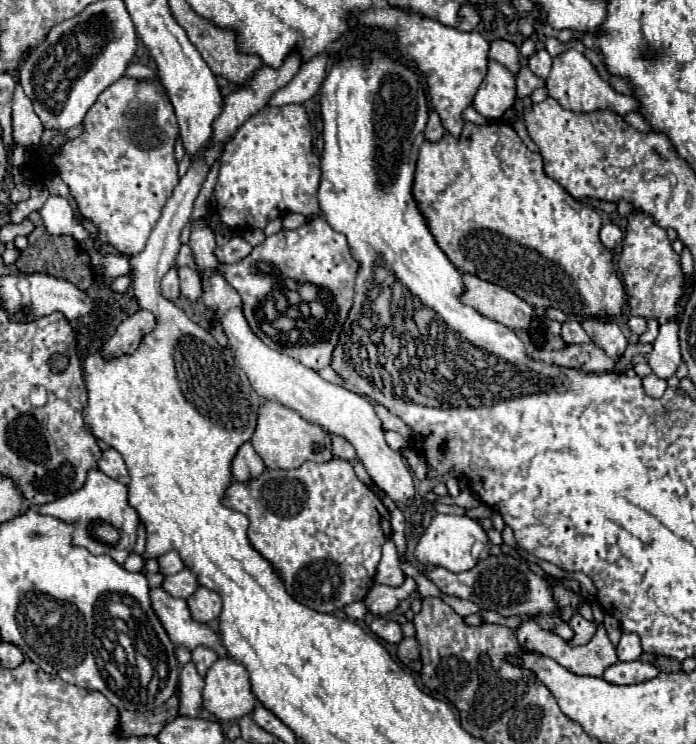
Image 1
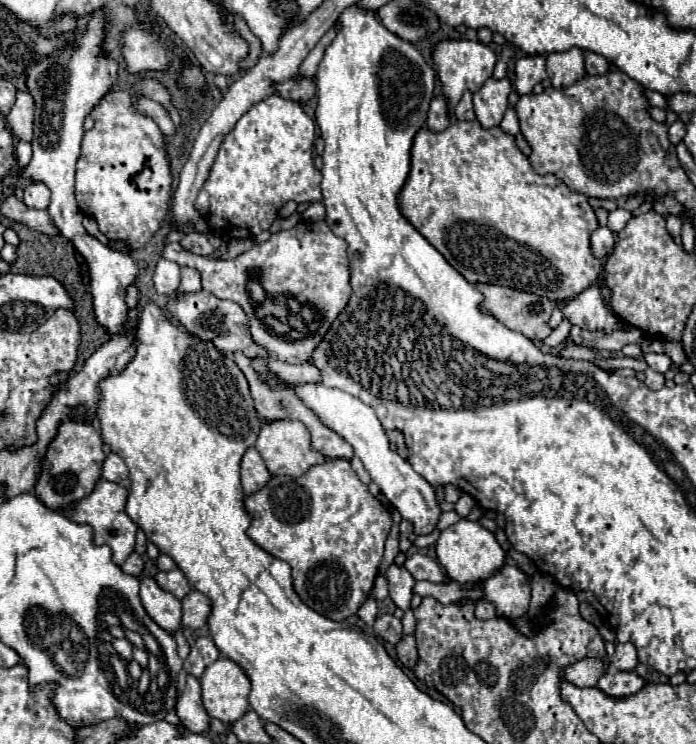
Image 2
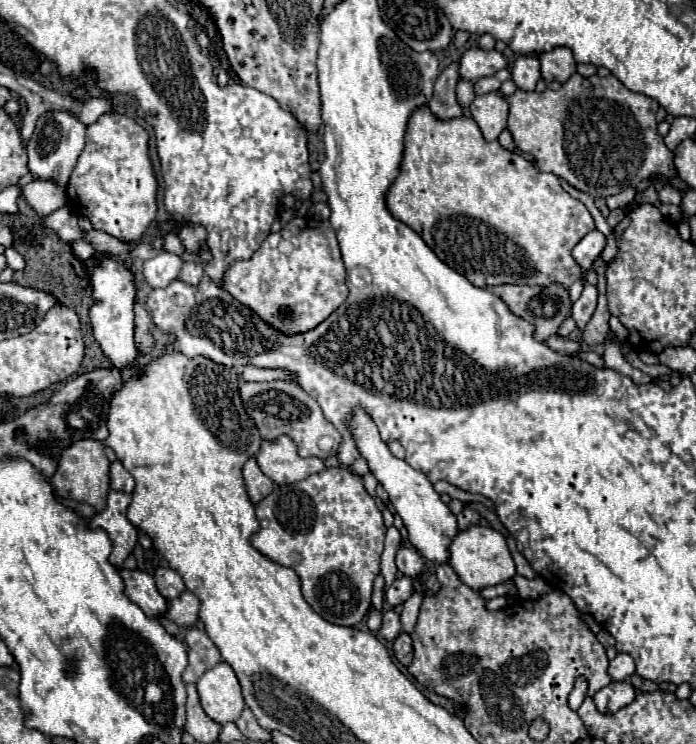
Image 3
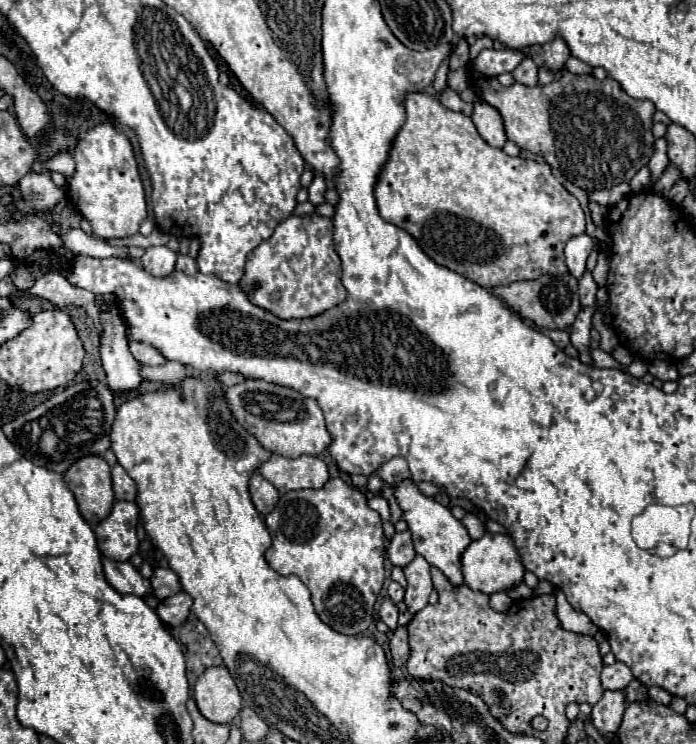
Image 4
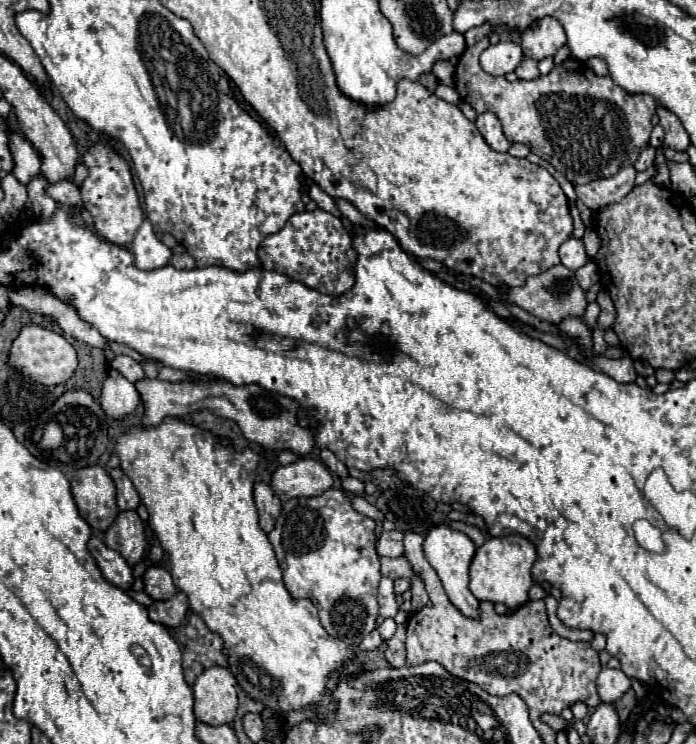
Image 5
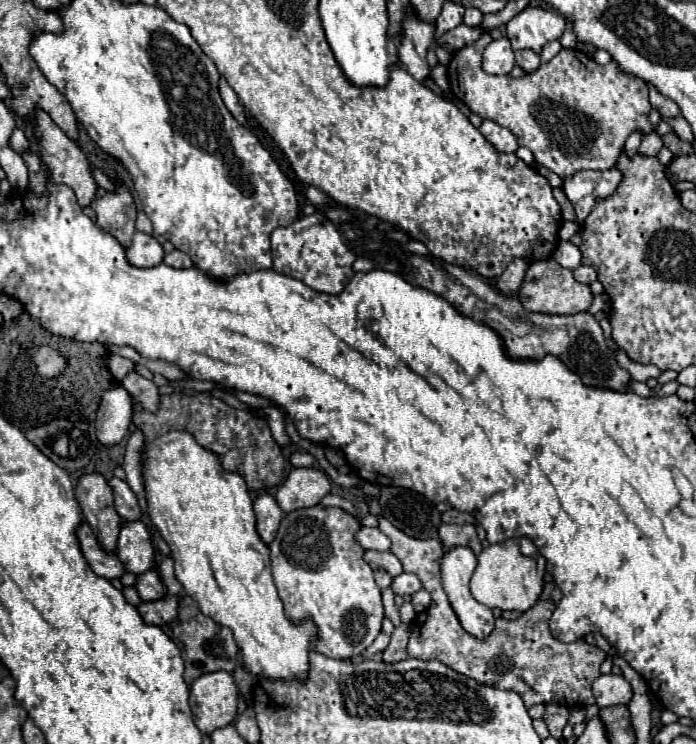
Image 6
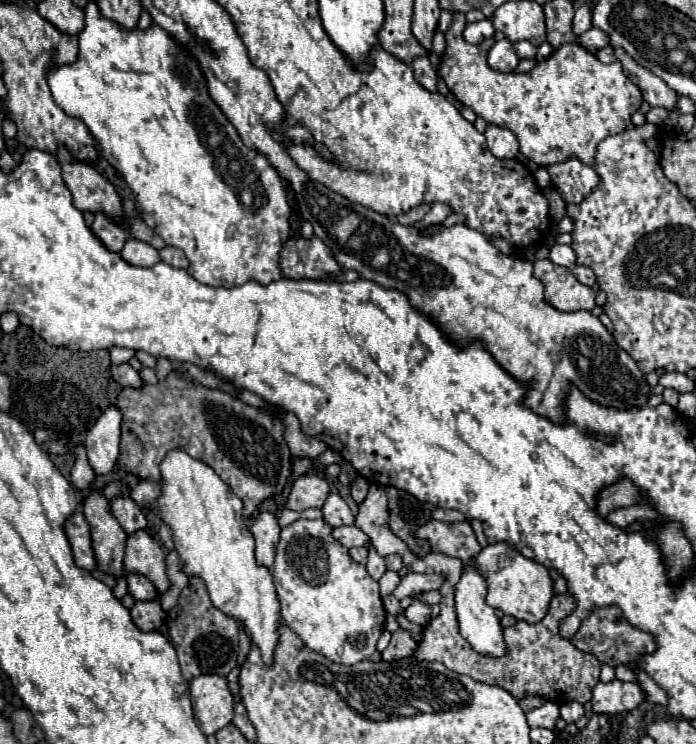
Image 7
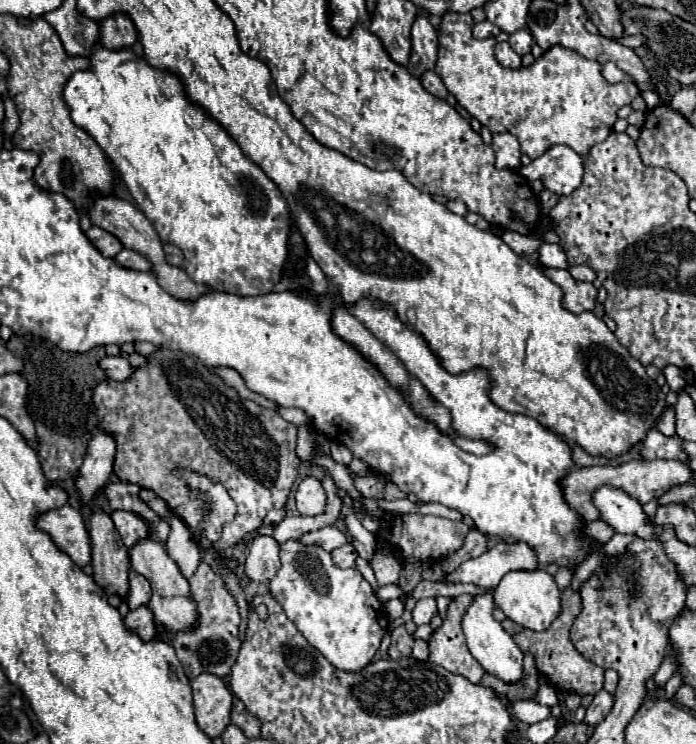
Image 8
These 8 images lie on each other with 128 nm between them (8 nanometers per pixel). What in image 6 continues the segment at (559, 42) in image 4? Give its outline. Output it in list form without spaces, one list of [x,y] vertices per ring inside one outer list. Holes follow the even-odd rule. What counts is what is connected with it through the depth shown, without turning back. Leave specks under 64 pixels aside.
[[[528,6],[506,24],[506,36],[514,50],[532,48],[540,52],[550,40],[558,40],[564,32],[566,20],[540,6]]]

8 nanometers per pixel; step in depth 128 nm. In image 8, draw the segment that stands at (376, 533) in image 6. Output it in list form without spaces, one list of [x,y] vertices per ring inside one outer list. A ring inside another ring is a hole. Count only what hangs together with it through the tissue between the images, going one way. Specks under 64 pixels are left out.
[[[326,526],[326,528],[314,530],[314,532],[302,534],[302,536],[298,538],[298,542],[304,544],[304,546],[314,544],[314,546],[330,552],[330,550],[346,544],[346,534],[344,534],[342,530],[338,530],[338,528],[334,528],[334,526]]]

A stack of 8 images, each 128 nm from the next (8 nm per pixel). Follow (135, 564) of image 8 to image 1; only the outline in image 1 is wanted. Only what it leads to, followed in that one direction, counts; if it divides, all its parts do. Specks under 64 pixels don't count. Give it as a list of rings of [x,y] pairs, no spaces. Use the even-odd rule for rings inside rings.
[[[90,470],[86,484],[82,490],[74,494],[66,494],[58,502],[50,502],[40,506],[42,514],[50,514],[64,522],[76,522],[74,530],[74,544],[90,550],[92,554],[110,554],[118,564],[122,564],[136,544],[136,528],[138,528],[138,514],[128,504],[126,486],[114,478],[108,478],[100,470]],[[98,522],[108,522],[112,528],[94,528]]]

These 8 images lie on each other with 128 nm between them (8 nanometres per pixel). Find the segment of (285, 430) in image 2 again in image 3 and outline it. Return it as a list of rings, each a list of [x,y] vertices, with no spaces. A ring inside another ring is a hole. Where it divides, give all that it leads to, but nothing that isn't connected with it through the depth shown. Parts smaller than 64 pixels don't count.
[[[286,436],[278,438],[276,442],[264,440],[256,456],[256,462],[260,470],[276,484],[294,484],[308,478],[310,474],[326,470],[320,458],[314,458],[314,456],[300,458],[294,442]]]

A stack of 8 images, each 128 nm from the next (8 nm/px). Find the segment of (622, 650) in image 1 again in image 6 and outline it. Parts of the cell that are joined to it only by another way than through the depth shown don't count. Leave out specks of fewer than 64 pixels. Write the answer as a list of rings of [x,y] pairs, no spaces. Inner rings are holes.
[[[616,674],[598,676],[592,684],[592,692],[594,692],[598,708],[630,704],[630,700],[632,700],[630,682],[624,676],[616,676]]]

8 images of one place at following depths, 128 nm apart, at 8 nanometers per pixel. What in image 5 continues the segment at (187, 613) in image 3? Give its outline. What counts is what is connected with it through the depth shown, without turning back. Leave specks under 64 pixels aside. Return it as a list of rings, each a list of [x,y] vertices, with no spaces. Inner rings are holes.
[[[178,592],[174,598],[164,602],[152,602],[148,606],[148,616],[152,622],[158,622],[162,626],[174,628],[178,626],[188,612],[188,598],[184,592]]]

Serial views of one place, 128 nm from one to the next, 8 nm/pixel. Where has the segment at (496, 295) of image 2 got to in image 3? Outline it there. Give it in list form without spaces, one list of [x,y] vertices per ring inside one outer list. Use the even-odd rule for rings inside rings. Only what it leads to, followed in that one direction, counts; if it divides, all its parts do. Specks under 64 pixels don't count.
[[[502,284],[502,286],[488,286],[486,288],[492,294],[498,294],[514,314],[520,318],[528,320],[530,324],[536,326],[536,338],[538,340],[548,340],[548,336],[556,334],[560,324],[572,316],[572,300],[568,294],[568,288],[562,284],[550,284],[550,286],[518,286],[518,284]]]

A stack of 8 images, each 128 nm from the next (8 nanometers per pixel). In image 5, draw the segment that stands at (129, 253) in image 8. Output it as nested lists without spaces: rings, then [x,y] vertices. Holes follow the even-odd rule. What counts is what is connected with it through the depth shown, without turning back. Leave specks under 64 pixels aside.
[[[144,220],[144,224],[138,228],[136,232],[136,238],[130,246],[132,254],[134,254],[134,262],[140,270],[156,270],[156,268],[162,268],[168,264],[170,256],[172,256],[172,250],[168,246],[164,246],[148,220]]]

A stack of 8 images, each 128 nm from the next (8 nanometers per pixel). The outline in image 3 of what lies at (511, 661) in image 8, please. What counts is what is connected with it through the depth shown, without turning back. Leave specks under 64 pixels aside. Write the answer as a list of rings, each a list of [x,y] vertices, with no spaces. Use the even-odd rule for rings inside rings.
[[[358,408],[354,412],[354,418],[352,418],[350,426],[352,426],[352,434],[354,434],[354,440],[356,440],[356,446],[358,446],[360,454],[362,454],[362,458],[368,462],[370,472],[384,486],[384,490],[388,492],[390,502],[394,504],[396,512],[404,520],[404,526],[408,530],[408,540],[416,546],[416,550],[426,560],[430,560],[434,564],[446,564],[450,560],[450,544],[452,544],[452,540],[458,534],[456,516],[440,500],[440,496],[432,488],[430,480],[422,472],[414,470],[404,460],[398,460],[396,456],[390,454],[388,446],[380,440],[380,434],[378,434],[374,422],[368,418],[368,414],[364,410]]]

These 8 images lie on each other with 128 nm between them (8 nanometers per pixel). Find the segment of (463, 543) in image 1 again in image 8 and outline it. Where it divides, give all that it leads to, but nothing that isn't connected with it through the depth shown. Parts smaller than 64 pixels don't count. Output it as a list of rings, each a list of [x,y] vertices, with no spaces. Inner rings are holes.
[[[546,570],[534,572],[510,572],[502,578],[502,582],[494,588],[494,604],[516,624],[542,632],[546,630],[562,612],[562,592],[558,590],[554,578]]]

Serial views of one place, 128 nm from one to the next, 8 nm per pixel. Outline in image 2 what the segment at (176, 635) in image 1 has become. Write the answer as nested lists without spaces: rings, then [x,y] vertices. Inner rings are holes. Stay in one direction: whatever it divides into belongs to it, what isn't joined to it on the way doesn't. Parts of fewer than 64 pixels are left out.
[[[138,576],[140,598],[148,616],[160,626],[174,634],[174,628],[180,628],[180,600],[170,592],[158,588],[152,576]]]

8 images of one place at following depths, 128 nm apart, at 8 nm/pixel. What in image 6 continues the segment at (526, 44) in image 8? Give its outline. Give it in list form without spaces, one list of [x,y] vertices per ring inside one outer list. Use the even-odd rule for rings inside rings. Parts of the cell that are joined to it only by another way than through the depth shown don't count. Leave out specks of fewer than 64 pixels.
[[[518,50],[516,52],[516,64],[524,68],[524,72],[532,72],[540,66],[540,56],[534,50]]]

